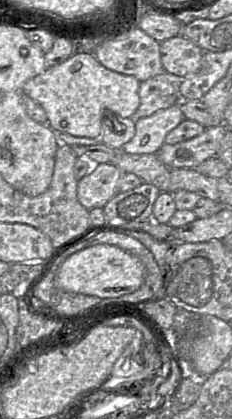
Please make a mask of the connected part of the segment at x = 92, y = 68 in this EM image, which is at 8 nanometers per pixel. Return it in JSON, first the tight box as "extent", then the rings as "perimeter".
{"extent":[24,53,140,138],"perimeter":[[[74,53],[63,63],[47,67],[46,70],[28,80],[24,87],[24,94],[37,101],[45,110],[51,126],[64,133],[76,137],[100,138],[102,130],[102,113],[105,118],[111,116],[107,111],[123,117],[135,118],[140,105],[140,81],[132,75],[125,75],[106,68],[93,53]]]}

